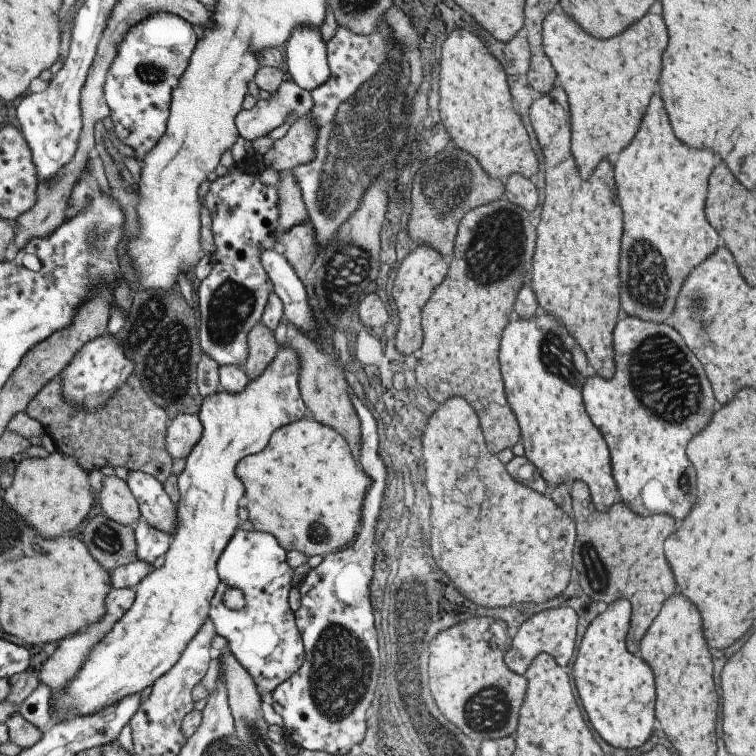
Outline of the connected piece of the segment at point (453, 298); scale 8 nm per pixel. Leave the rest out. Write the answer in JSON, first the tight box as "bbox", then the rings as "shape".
{"bbox":[414,198,535,455],"shape":[[[505,198],[466,212],[458,222],[447,274],[420,312],[423,340],[414,381],[439,405],[451,397],[464,398],[476,412],[486,447],[495,455],[520,440],[517,420],[501,384],[497,344],[535,252],[535,228],[527,214]]]}

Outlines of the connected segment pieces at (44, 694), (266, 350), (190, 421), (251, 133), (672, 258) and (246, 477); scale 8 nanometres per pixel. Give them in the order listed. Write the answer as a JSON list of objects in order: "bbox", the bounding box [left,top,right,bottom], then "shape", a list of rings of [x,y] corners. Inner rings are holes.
[{"bbox":[17,684,53,731],"shape":[[[38,684],[37,688],[18,706],[17,711],[29,724],[42,731],[53,723],[48,712],[50,697],[49,688],[45,684]]]},{"bbox":[241,321,279,380],"shape":[[[259,321],[247,333],[248,351],[245,362],[241,366],[248,380],[259,376],[273,360],[279,346],[273,338],[273,331],[267,330]]]},{"bbox":[164,413,202,460],"shape":[[[179,413],[169,420],[164,434],[164,447],[172,459],[187,460],[189,452],[201,438],[202,424],[197,415]]]},{"bbox":[234,77,312,142],"shape":[[[285,77],[275,92],[270,93],[269,99],[257,99],[257,104],[251,110],[241,109],[239,114],[235,116],[234,124],[238,132],[238,136],[251,142],[255,138],[265,139],[266,134],[269,134],[273,128],[284,124],[287,115],[293,115],[294,120],[305,117],[311,110],[312,98],[308,91],[299,88],[297,84]]]},{"bbox":[615,94,721,324],"shape":[[[653,94],[639,130],[615,160],[615,186],[623,210],[619,306],[627,316],[653,324],[666,322],[689,270],[721,246],[720,236],[703,214],[711,168],[713,152],[681,144],[671,132],[661,98]]]},{"bbox":[234,416,371,557],"shape":[[[311,416],[277,428],[265,448],[241,459],[234,471],[243,483],[247,498],[245,508],[254,530],[273,535],[286,552],[297,551],[307,557],[314,554],[324,557],[346,547],[360,527],[362,500],[371,479],[353,460],[345,440]]]}]

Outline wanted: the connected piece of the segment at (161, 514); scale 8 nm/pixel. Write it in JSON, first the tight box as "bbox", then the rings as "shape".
{"bbox":[125,471,176,536],"shape":[[[129,471],[125,480],[137,501],[140,519],[155,530],[173,536],[176,529],[175,505],[158,480],[139,471]]]}

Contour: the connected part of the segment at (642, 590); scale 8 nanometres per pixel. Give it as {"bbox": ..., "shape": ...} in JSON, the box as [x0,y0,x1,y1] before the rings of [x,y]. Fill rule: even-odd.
{"bbox":[569,483,675,657],"shape":[[[585,483],[569,485],[575,524],[575,544],[571,562],[576,570],[581,590],[597,602],[613,604],[615,598],[627,598],[631,607],[629,630],[625,637],[626,648],[639,657],[639,643],[647,626],[655,618],[663,600],[673,594],[675,584],[667,560],[663,560],[663,540],[675,530],[671,516],[651,516],[647,520],[631,512],[622,501],[616,502],[607,512],[597,512],[590,500]]]}

